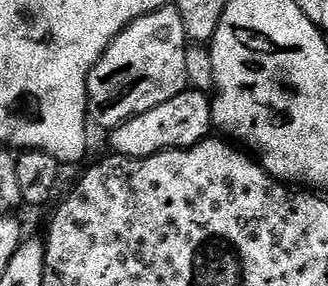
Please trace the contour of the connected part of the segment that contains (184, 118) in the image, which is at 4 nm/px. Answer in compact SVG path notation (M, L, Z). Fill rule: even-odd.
M185 90L145 114L137 114L124 124L110 129L111 152L125 156L129 160L144 160L159 152L173 152L181 148L191 148L212 135L211 102L203 90Z

